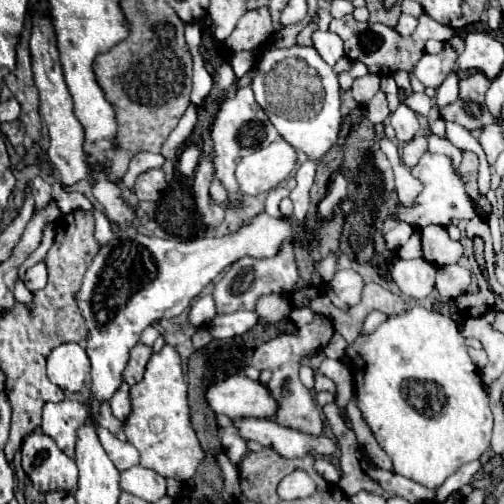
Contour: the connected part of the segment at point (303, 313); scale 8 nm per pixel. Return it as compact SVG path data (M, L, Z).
M293 308L291 310L291 320L297 324L297 326L305 326L313 320L313 312L309 308Z

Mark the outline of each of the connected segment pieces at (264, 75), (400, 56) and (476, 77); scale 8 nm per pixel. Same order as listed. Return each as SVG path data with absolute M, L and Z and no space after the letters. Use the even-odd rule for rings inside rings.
M291 46L277 48L263 54L257 64L257 74L251 82L257 104L265 110L271 124L277 128L281 138L289 142L295 150L307 154L307 160L299 166L295 178L297 186L291 190L293 214L287 218L291 222L301 222L309 208L309 190L313 186L315 170L319 160L337 142L341 130L341 90L335 70L321 60L315 48Z
M351 14L341 18L341 20L333 20L331 26L329 26L331 32L339 34L345 42L345 56L351 58L353 62L359 60L363 62L371 74L377 74L377 76L393 76L397 70L405 70L405 72L411 72L415 68L415 64L419 62L419 58L425 54L423 46L429 38L433 40L449 40L453 38L455 30L433 20L431 16L427 14L421 14L419 16L419 26L417 30L411 34L411 36L401 36L397 30L393 28L387 28L385 24L367 24L367 22L357 22Z
M477 72L461 80L459 98L453 104L441 108L441 116L461 124L465 130L475 130L493 124L495 118L485 108L485 92L489 90L489 84L491 80L483 72Z

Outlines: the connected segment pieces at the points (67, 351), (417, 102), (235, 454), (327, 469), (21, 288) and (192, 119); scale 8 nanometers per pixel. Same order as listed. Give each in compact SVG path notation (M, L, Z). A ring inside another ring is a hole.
M61 344L47 356L47 376L63 390L81 390L89 376L89 370L89 356L81 344Z
M399 90L399 98L401 98L401 102L405 102L411 110L415 110L415 112L421 112L423 116L427 116L429 114L429 108L431 108L431 98L427 96L427 94L413 94L413 96L405 96L401 90Z
M225 426L225 430L223 430L223 440L221 440L221 442L223 442L223 450L227 452L229 460L231 460L235 466L239 466L241 460L243 460L243 456L247 454L247 444L245 444L245 440L235 434L233 426Z
M315 458L315 470L327 480L327 482L337 482L339 480L339 472L333 468L331 462L327 462L325 458Z
M17 278L15 280L15 300L19 300L19 302L23 302L23 304L27 304L29 308L33 306L33 300L31 300L33 296L31 296L31 292L25 288L25 284L23 284L23 278Z
M191 104L187 108L187 112L183 114L183 118L179 120L179 124L175 126L175 130L169 134L169 138L165 140L163 148L161 148L161 154L169 160L169 158L175 158L177 152L183 148L183 144L189 140L189 136L193 134L193 128L197 124L197 108Z

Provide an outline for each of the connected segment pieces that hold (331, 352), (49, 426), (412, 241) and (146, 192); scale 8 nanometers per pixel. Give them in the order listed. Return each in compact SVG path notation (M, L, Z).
M337 334L337 336L333 336L333 338L331 338L331 342L323 348L323 352L325 352L325 356L327 356L327 358L335 358L335 360L339 360L339 358L341 358L341 354L345 352L345 348L347 348L345 338Z
M75 400L63 402L47 402L43 406L43 432L51 436L57 446L67 454L73 456L77 428L87 420L87 408Z
M413 232L413 236L397 250L397 254L399 254L399 258L421 258L423 256L423 252L421 252L421 236L419 236L419 232Z
M155 168L155 170L143 172L137 178L137 182L133 186L133 192L137 194L139 200L153 200L155 202L165 186L167 186L167 182L165 182L163 170L161 168Z

